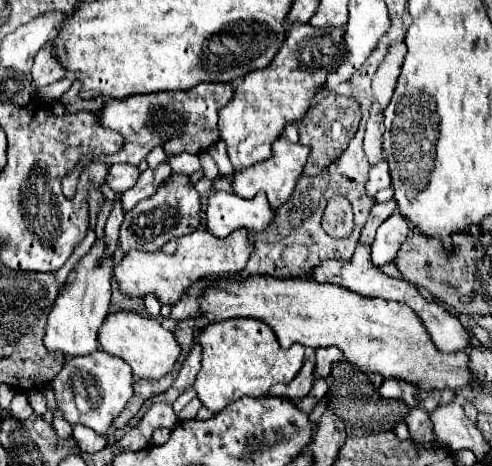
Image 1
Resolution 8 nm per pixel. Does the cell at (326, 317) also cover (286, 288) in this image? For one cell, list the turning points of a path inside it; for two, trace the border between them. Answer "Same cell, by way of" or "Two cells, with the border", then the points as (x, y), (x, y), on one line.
Same cell, by way of (310, 296)

